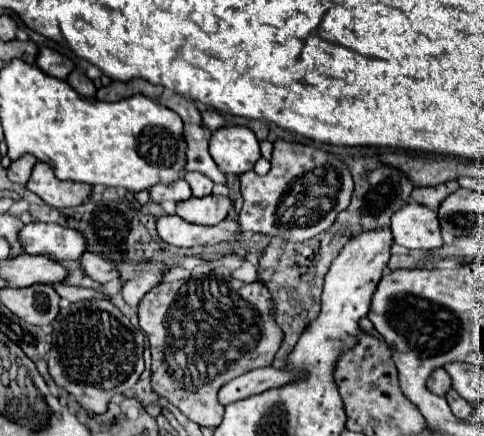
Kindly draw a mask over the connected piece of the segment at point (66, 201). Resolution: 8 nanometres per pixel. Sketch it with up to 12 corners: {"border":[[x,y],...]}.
{"border":[[37,162],[27,188],[53,208],[79,206],[89,184],[61,182]]}

